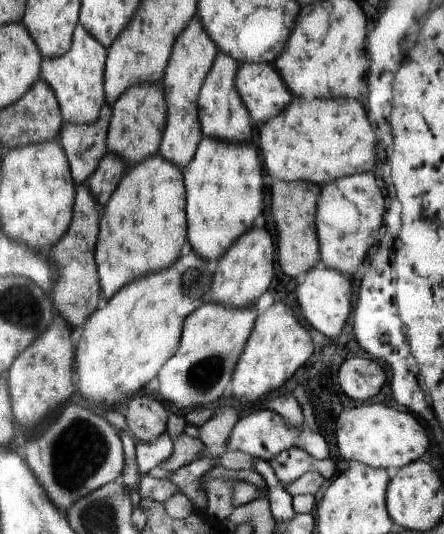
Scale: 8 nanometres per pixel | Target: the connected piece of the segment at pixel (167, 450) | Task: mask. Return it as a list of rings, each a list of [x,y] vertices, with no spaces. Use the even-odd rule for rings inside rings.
[[[167,432],[160,435],[154,443],[137,442],[135,451],[139,476],[143,477],[149,474],[152,468],[168,462],[174,454],[173,450],[174,442]]]

